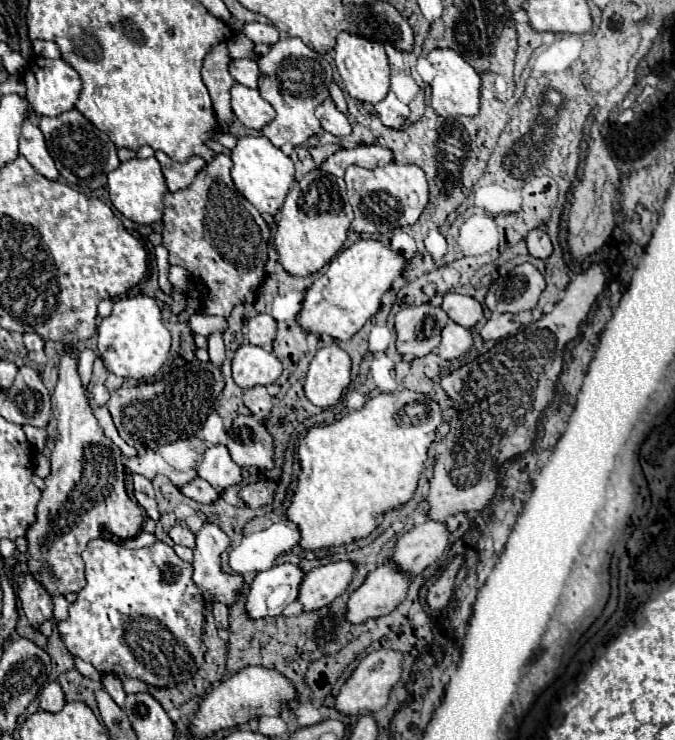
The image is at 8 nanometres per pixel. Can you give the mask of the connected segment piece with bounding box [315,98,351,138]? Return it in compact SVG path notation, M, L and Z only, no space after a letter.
M331 98L325 100L321 106L317 106L315 116L321 120L323 130L331 132L333 136L339 136L339 138L341 138L341 136L349 136L349 134L351 134L351 124L349 124L347 116L341 114L341 112L335 108L335 104L333 104Z

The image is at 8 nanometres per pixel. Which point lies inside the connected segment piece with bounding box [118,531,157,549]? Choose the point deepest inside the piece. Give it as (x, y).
(144, 539)

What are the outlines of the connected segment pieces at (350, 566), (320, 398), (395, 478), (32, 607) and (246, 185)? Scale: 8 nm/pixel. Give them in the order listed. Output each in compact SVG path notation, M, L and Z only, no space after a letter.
M337 560L313 568L299 590L299 600L305 612L323 608L341 596L355 576L355 564L351 560Z
M337 344L317 350L305 376L305 396L321 408L335 406L351 382L351 358Z
M401 390L373 396L359 412L329 426L313 426L299 444L301 474L297 492L293 494L287 518L301 530L301 546L317 550L327 546L351 544L357 538L369 536L377 528L377 514L405 506L417 488L417 480L425 468L427 450L435 440L435 430L441 424L441 408L427 394Z
M25 574L25 582L23 586L17 590L17 596L23 604L23 612L27 616L27 622L33 630L39 630L39 626L45 620L51 620L51 596L43 590L43 586L39 582L33 580L31 574Z
M245 136L237 140L237 146L233 148L233 182L237 190L261 212L277 216L281 210L281 204L285 202L285 196L295 180L295 166L289 156L285 156L277 146L269 142L265 136Z

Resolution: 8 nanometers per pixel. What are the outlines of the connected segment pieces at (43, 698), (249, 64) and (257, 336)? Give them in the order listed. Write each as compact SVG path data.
M51 682L47 688L43 688L41 696L39 696L39 706L41 710L45 712L59 712L65 704L65 696L63 696L63 690L57 682Z
M249 58L231 60L229 72L231 72L231 76L233 76L239 84L245 84L247 88L257 88L257 82L259 82L257 62L253 62L253 60L249 60Z
M257 314L257 316L253 316L249 320L247 328L249 328L247 338L255 346L271 346L271 342L275 340L275 334L277 334L277 322L269 314Z

